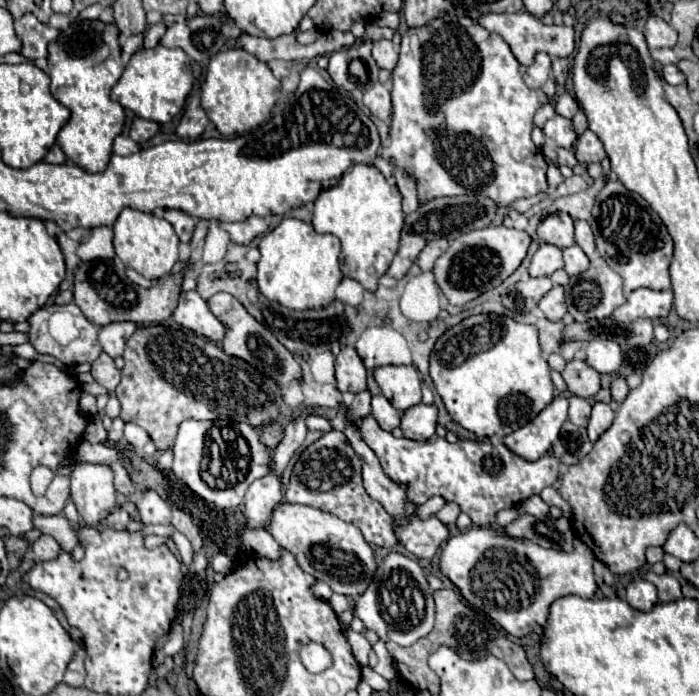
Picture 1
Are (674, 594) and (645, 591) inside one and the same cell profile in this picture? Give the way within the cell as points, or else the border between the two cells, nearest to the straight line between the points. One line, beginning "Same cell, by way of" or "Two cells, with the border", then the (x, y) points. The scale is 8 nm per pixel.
Two cells, with the border (630, 578), (633, 580), (649, 580), (650, 582), (652, 582), (652, 584), (655, 584), (657, 588), (659, 601)

